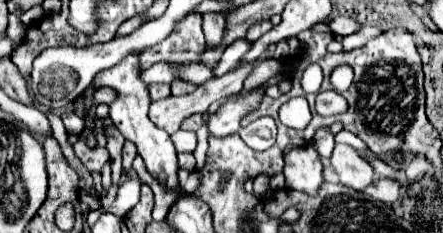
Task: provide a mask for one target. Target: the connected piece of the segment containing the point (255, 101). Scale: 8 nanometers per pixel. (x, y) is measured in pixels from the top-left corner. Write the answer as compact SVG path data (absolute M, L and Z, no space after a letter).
M264 85L250 89L248 93L242 93L242 97L236 99L228 99L220 105L220 109L208 117L208 133L216 135L216 137L226 137L232 131L240 129L240 121L250 115L252 111L256 111L262 103L264 97Z

